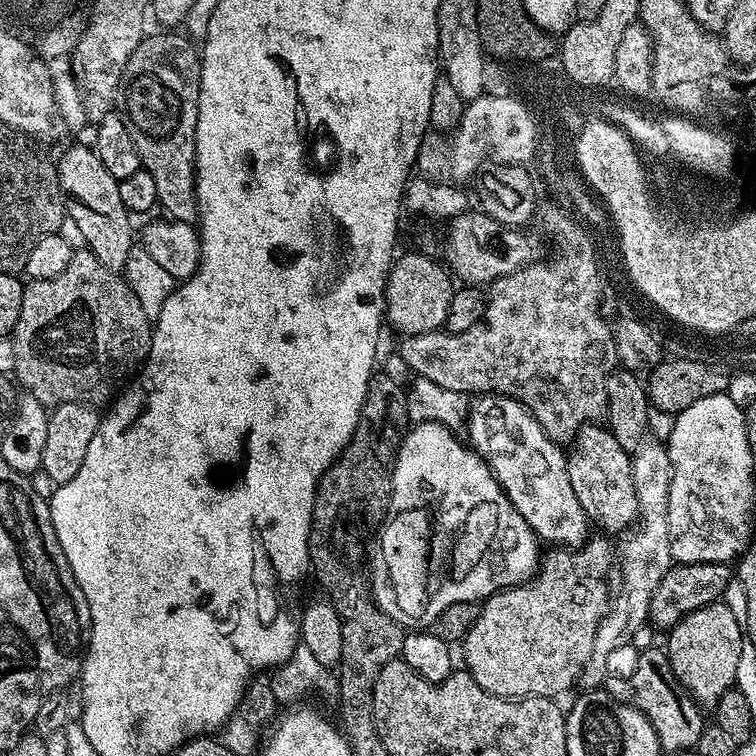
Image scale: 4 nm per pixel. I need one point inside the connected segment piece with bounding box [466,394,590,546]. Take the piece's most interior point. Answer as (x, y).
(533, 470)

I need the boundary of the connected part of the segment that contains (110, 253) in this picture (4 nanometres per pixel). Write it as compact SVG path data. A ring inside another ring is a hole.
M80 144L76 145L76 146L72 146L70 147L60 158L60 160L58 159L57 161L57 172L59 174L59 186L60 189L62 189L62 191L64 192L65 197L68 197L69 200L67 201L67 217L69 218L69 221L73 222L75 228L78 230L79 234L82 236L83 240L87 243L85 244L87 246L87 249L92 252L100 262L102 262L102 264L104 266L106 266L108 269L118 272L121 271L124 267L125 262L128 261L129 258L129 254L132 252L133 247L135 245L135 242L132 238L132 222L130 219L132 219L130 217L130 213L129 210L125 208L122 199L120 197L120 190L119 190L119 186L118 186L118 180L116 180L114 178L114 176L112 174L110 174L110 170L106 170L106 166L102 165L102 160L100 158L98 158L95 149L93 147L90 147L88 145L88 147L86 146L82 146Z

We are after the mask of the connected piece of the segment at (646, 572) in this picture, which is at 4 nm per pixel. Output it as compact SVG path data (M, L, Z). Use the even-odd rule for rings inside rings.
M645 438L636 452L631 453L634 488L638 494L638 510L640 518L635 525L633 536L625 535L624 541L618 544L618 576L620 572L620 593L615 593L608 613L598 626L598 634L594 640L594 650L586 662L578 681L584 690L596 690L605 683L609 675L608 655L615 648L620 648L631 636L635 637L640 629L649 623L648 611L650 598L654 598L654 590L658 590L658 582L666 578L666 574L674 567L670 550L670 482L672 481L672 463L667 443L660 444L653 438Z

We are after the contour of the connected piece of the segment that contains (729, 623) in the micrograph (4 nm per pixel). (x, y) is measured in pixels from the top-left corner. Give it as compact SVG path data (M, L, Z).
M723 602L707 604L682 618L667 633L668 661L682 686L701 706L715 706L727 691L734 688L738 658L746 646L742 621L730 614Z

